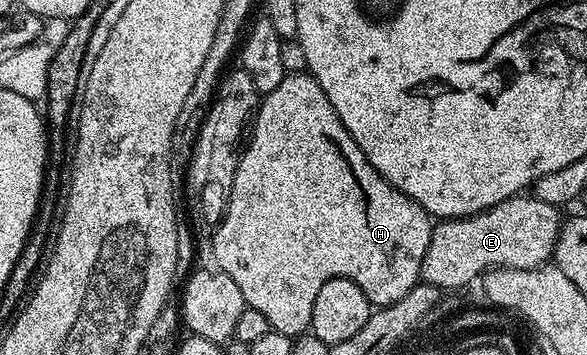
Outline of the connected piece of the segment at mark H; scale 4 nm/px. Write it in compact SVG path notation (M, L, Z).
M288 73L285 74L282 85L278 85L278 89L274 89L259 100L254 122L250 127L250 138L243 148L240 164L234 173L234 185L230 189L228 208L224 210L224 218L211 236L212 255L216 258L215 266L225 271L234 280L234 285L242 289L245 304L258 309L258 313L262 313L262 317L270 321L272 330L299 337L303 331L307 332L311 328L312 310L314 300L318 297L318 289L322 289L322 285L326 285L326 281L331 279L354 281L354 285L358 285L358 289L366 293L366 297L376 309L402 301L402 297L406 297L406 293L410 293L410 289L414 289L417 283L421 282L420 262L426 257L426 249L430 249L433 226L433 216L424 211L422 205L394 189L394 185L390 185L390 181L383 179L378 169L374 169L374 165L366 161L366 153L358 149L358 141L350 137L346 125L342 125L338 113L334 113L334 105L330 105L330 97L322 93L322 85L318 85L314 76L307 73L302 75Z

